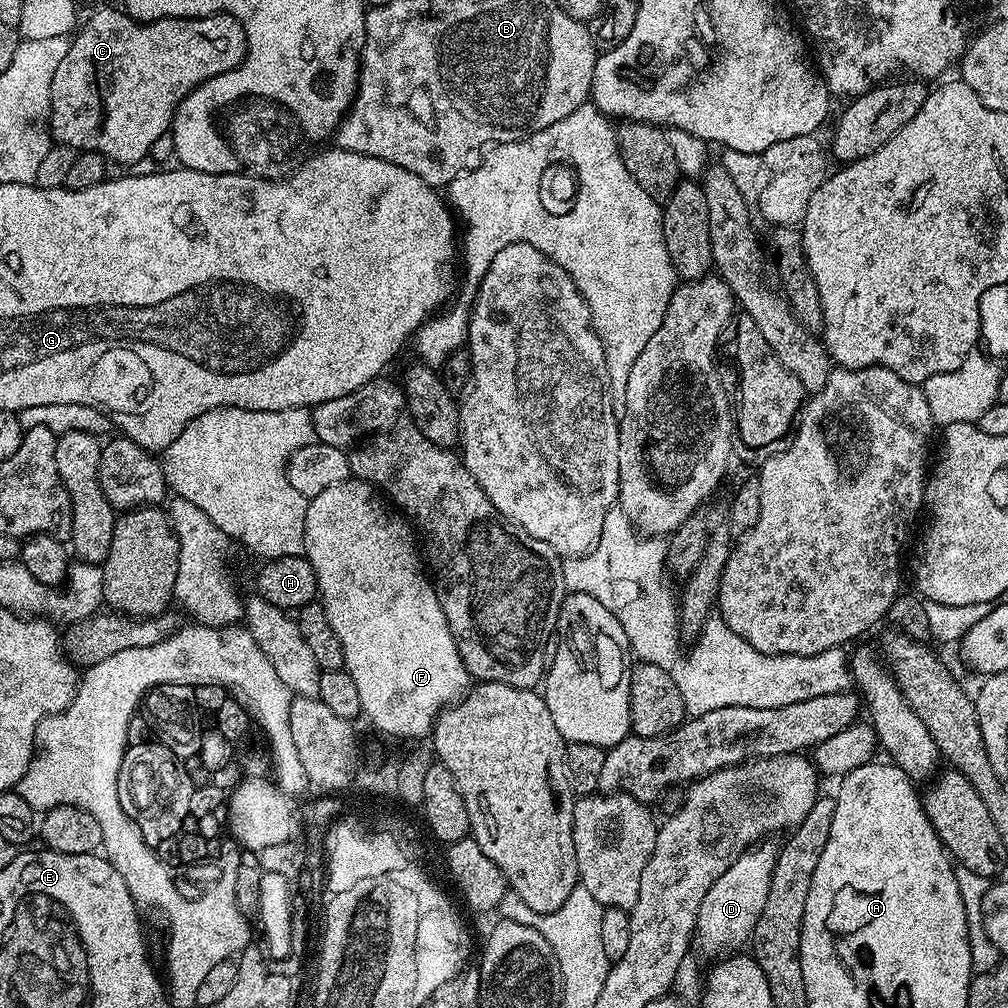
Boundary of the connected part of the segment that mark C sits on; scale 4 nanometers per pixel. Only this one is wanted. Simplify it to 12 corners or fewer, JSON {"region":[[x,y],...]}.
{"region":[[98,9],[50,82],[57,144],[147,161],[234,71],[227,14]]}

